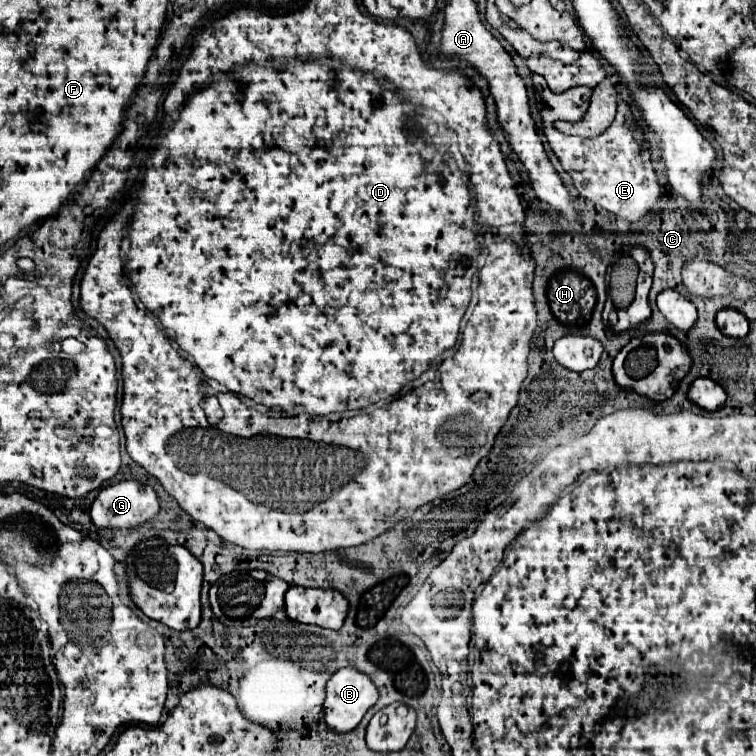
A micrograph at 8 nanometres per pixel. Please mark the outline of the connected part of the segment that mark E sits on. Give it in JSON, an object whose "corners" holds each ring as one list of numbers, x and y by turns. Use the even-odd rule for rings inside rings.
{"corners":[[620,101,618,109,618,121,614,121,600,137,584,141,580,137,574,137,574,143,568,143,568,135,558,131,555,127,548,129,548,143,552,151,558,155,562,167,566,171,572,171,574,187,580,191,580,195,588,197,602,209,614,213,620,219,626,219,630,223,650,215,654,211,654,205,660,201,660,185,654,173,654,167,650,163,650,153,644,145,644,137,640,129,636,127,630,107]]}

